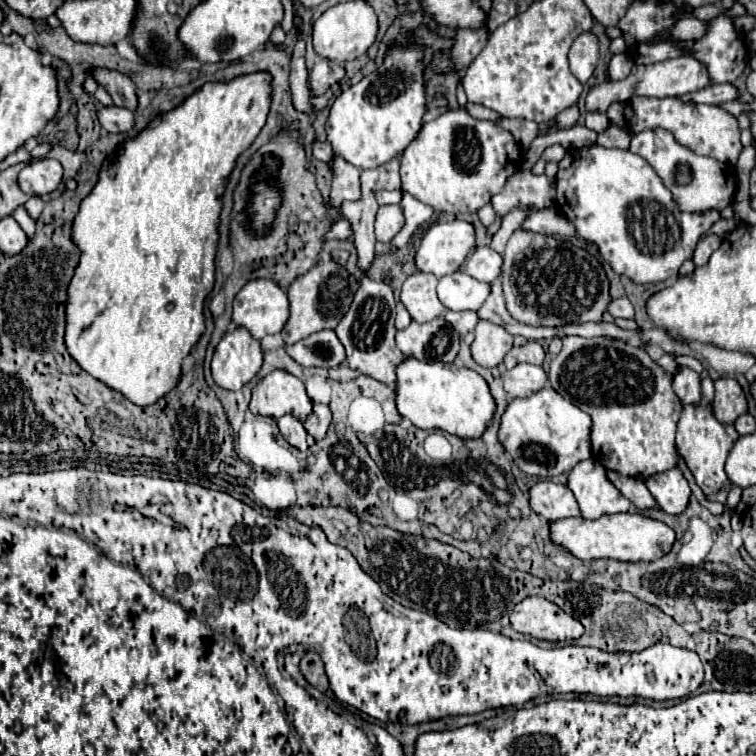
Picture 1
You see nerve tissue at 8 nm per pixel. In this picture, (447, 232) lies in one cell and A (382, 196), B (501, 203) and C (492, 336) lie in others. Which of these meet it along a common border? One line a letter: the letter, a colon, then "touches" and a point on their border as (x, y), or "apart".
A: apart
B: apart
C: apart

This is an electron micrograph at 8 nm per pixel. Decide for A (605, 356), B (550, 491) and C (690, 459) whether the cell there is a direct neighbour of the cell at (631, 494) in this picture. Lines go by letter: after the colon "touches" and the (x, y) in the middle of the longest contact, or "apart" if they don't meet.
A: touches (626, 475)
B: apart
C: apart

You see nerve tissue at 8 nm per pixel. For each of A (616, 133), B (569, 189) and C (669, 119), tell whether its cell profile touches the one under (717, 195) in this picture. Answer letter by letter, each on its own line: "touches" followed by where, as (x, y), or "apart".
A: touches (630, 140)
B: touches (667, 187)
C: touches (684, 145)

